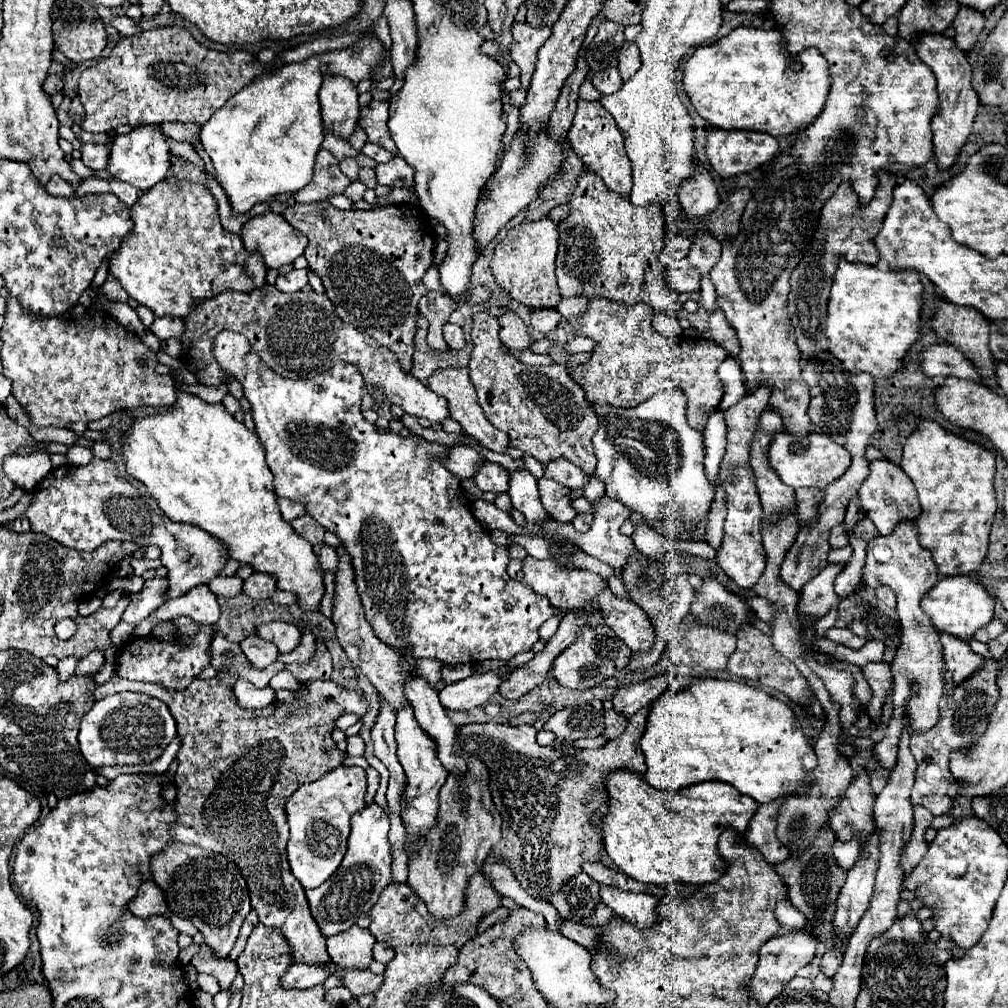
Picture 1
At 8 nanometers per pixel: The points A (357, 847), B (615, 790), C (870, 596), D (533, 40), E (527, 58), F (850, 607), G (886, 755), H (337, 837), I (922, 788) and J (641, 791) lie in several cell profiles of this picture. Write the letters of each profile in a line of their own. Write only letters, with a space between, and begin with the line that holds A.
A
B J
C F
D E
G
H
I

